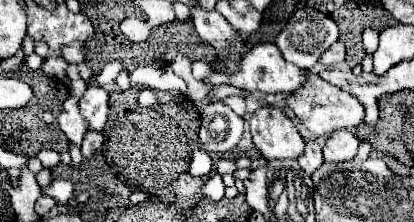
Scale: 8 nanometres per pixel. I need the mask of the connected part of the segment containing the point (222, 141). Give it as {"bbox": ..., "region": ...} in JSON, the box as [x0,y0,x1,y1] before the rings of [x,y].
{"bbox":[199,103,243,153],"region":[[[211,103],[201,113],[199,143],[207,153],[233,149],[243,133],[243,119],[225,103]]]}

